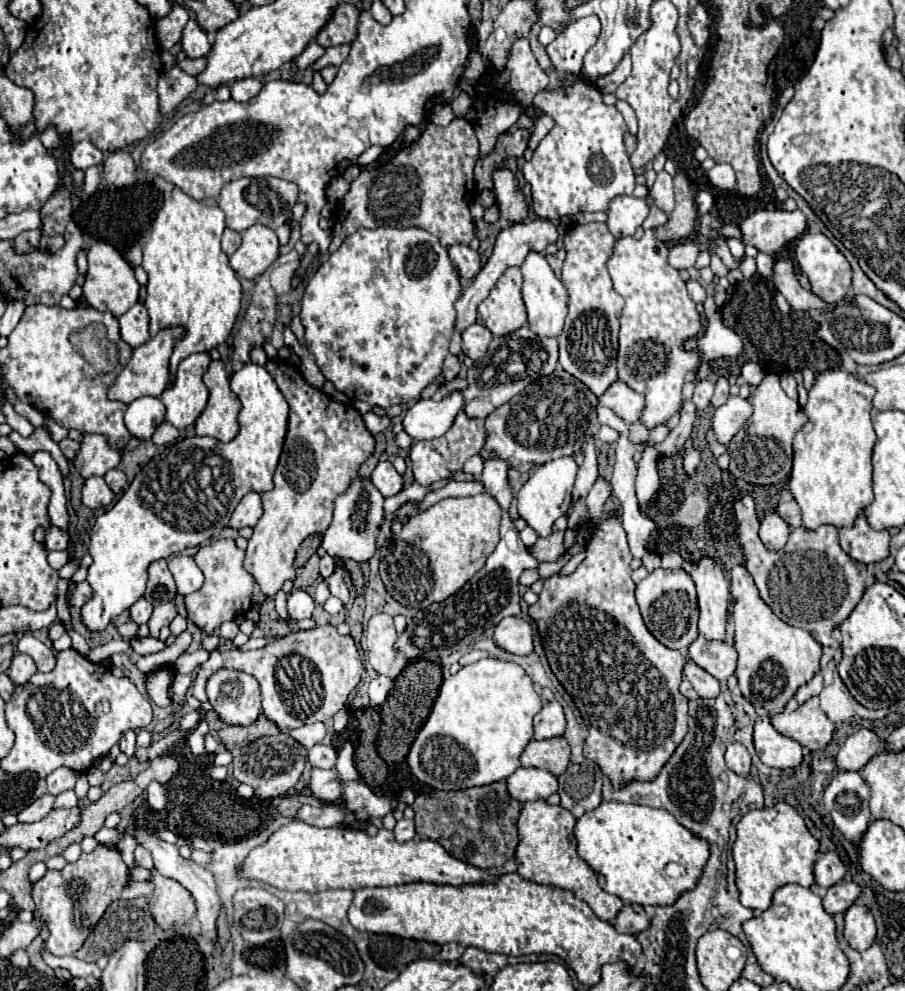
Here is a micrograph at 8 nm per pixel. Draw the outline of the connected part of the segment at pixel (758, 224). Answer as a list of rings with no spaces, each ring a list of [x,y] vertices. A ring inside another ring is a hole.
[[[762,210],[740,224],[740,242],[760,252],[776,254],[786,242],[806,232],[806,216],[800,210]]]

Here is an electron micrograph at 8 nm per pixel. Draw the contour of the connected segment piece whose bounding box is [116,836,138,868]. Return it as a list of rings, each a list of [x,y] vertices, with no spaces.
[[[124,836],[124,840],[116,846],[120,852],[122,852],[122,858],[126,860],[126,864],[130,866],[130,868],[134,868],[136,866],[136,862],[134,862],[134,848],[136,848],[138,844],[134,842],[134,840],[130,840],[128,836]]]

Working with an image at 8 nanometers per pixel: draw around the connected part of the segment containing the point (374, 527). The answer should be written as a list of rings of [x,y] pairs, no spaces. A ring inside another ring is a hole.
[[[354,476],[348,484],[346,492],[334,500],[334,520],[324,534],[322,548],[338,558],[340,562],[356,560],[358,564],[368,562],[376,552],[376,538],[380,534],[380,526],[384,524],[384,496],[372,484],[370,478]]]

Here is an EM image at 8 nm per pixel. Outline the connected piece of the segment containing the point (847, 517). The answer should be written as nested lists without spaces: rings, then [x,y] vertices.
[[[840,368],[816,376],[808,392],[808,404],[804,406],[808,424],[794,438],[794,464],[788,482],[802,512],[802,526],[808,530],[824,524],[852,528],[854,520],[874,500],[872,448],[876,432],[870,422],[874,392],[872,386]]]

